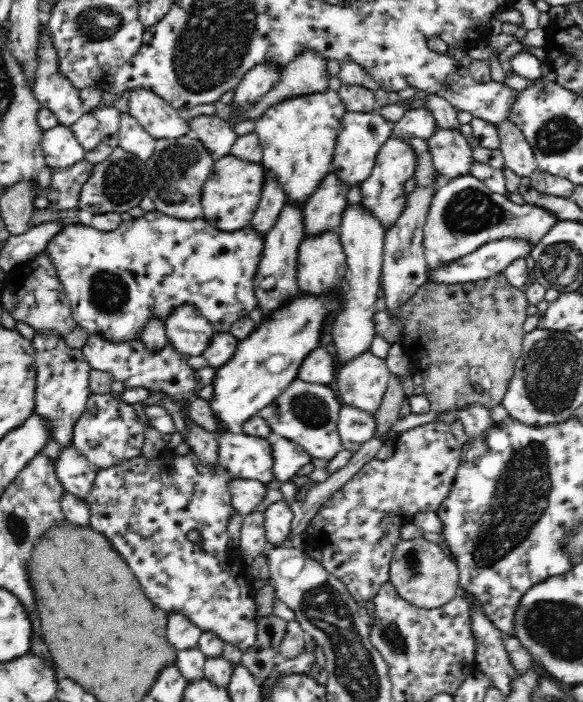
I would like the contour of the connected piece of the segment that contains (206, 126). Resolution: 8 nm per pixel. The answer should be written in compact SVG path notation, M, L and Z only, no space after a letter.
M220 115L194 116L187 120L191 135L204 144L204 147L214 154L215 158L230 154L238 135Z

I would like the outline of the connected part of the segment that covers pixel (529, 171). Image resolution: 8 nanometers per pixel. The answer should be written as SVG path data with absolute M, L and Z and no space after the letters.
M510 120L503 123L499 130L500 150L504 155L505 167L518 178L531 178L537 170L532 147L522 133Z

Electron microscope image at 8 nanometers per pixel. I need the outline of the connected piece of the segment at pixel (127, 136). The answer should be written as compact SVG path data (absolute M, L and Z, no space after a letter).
M124 114L119 131L119 147L140 162L149 162L156 150L156 140L152 139L130 114Z

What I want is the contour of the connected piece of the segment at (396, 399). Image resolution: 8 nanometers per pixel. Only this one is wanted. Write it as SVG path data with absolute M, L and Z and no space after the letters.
M394 375L391 376L391 382L388 383L384 400L382 400L382 404L380 404L380 408L374 416L375 433L373 436L376 438L386 436L399 420L398 410L400 410L403 398L406 397L401 384L400 379L396 379Z

